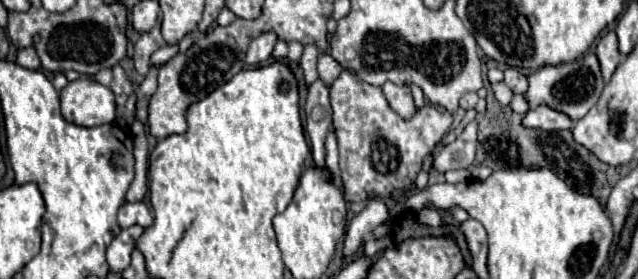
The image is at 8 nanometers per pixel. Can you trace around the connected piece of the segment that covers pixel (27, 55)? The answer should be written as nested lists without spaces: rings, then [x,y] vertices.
[[[26,46],[22,50],[18,50],[18,60],[16,60],[20,66],[24,68],[30,68],[30,70],[40,70],[40,58],[36,54],[36,50],[32,46]]]

